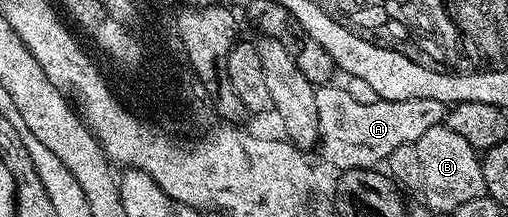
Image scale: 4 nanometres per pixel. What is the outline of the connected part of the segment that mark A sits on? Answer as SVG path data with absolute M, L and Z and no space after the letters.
M337 84L319 85L314 90L316 95L316 111L318 112L318 140L320 142L320 150L322 149L322 157L330 165L335 165L335 170L345 171L348 169L373 169L381 166L392 155L392 151L396 151L396 147L401 145L413 145L415 141L420 139L420 135L424 135L424 131L428 131L431 127L443 124L446 119L447 106L443 102L436 99L404 99L403 101L384 101L379 99L376 103L356 103L356 99L352 99L352 95L348 95L348 91L344 91Z

